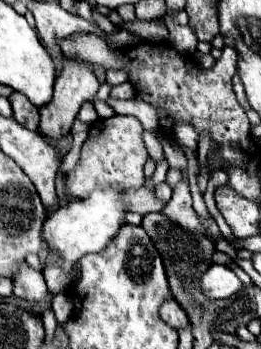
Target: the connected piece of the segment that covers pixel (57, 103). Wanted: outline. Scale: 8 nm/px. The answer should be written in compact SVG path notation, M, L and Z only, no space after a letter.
M67 59L63 71L59 73L59 77L55 81L51 103L47 103L45 107L39 109L39 113L41 113L39 133L43 137L47 137L47 139L61 139L61 137L65 137L71 131L71 125L73 125L73 121L75 121L81 105L85 101L93 99L95 93L97 93L97 89L99 89L99 81L97 81L97 77L93 73L93 67L87 65L87 63L79 63L79 61Z

